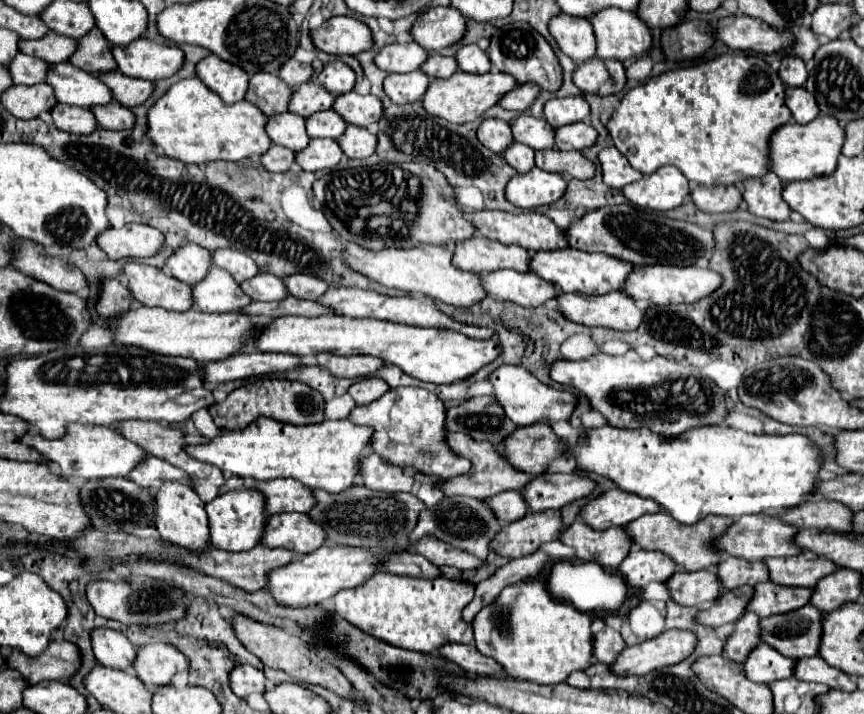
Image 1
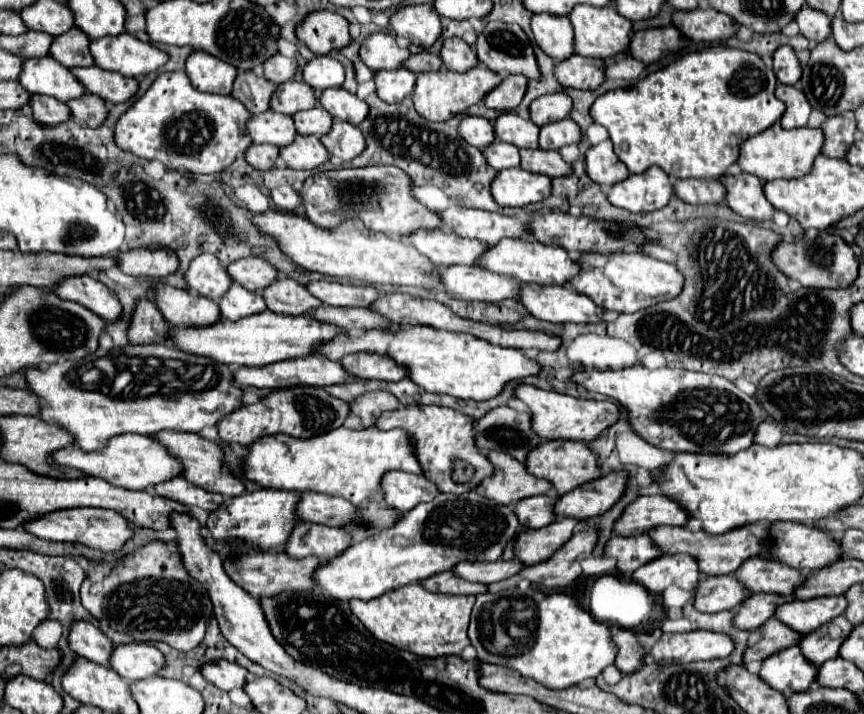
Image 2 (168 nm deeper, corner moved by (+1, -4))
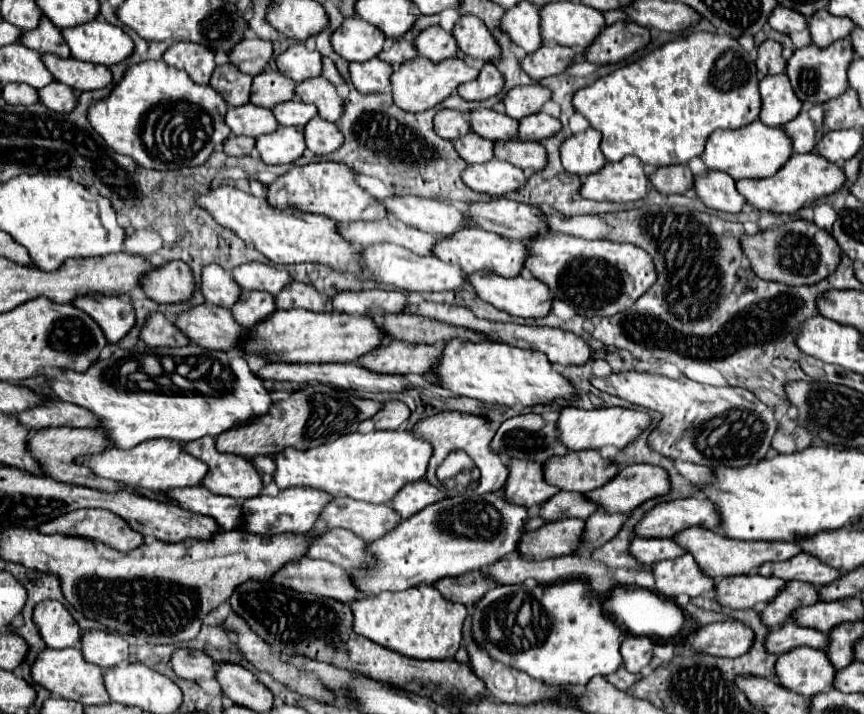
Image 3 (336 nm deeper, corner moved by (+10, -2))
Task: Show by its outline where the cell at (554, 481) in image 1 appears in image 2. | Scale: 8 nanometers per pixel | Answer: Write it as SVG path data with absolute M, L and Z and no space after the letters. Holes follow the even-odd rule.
M609 473L565 495L555 503L555 515L589 519L605 513L621 495L627 483L627 473Z

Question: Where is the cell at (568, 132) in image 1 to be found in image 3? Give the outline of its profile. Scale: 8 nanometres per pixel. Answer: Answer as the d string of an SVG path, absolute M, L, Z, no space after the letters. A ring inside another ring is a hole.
M534 113L530 117L522 117L518 121L518 139L520 141L542 141L546 137L552 137L556 131L560 131L560 121L556 117L550 117L546 113Z

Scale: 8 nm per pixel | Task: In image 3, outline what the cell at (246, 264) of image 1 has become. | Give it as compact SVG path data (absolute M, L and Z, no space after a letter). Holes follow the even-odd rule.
M246 263L232 271L236 283L244 291L268 291L278 295L290 281L290 273L286 269L276 269L264 263Z

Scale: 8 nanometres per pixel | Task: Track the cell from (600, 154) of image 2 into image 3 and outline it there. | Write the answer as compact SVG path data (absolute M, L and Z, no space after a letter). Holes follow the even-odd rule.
M586 129L582 133L570 135L560 145L560 159L568 173L590 175L606 165L606 159L600 151L600 133L596 129Z

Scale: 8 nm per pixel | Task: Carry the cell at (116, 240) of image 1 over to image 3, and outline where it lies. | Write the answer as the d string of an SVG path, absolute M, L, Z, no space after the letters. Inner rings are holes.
M170 261L156 269L140 287L156 303L186 303L196 291L192 269L182 261Z

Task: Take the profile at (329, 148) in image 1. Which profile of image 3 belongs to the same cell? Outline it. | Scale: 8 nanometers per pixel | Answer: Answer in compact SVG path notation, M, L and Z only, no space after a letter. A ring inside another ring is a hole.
M278 127L270 135L262 135L256 139L256 149L264 163L280 165L294 163L306 149L302 127Z

